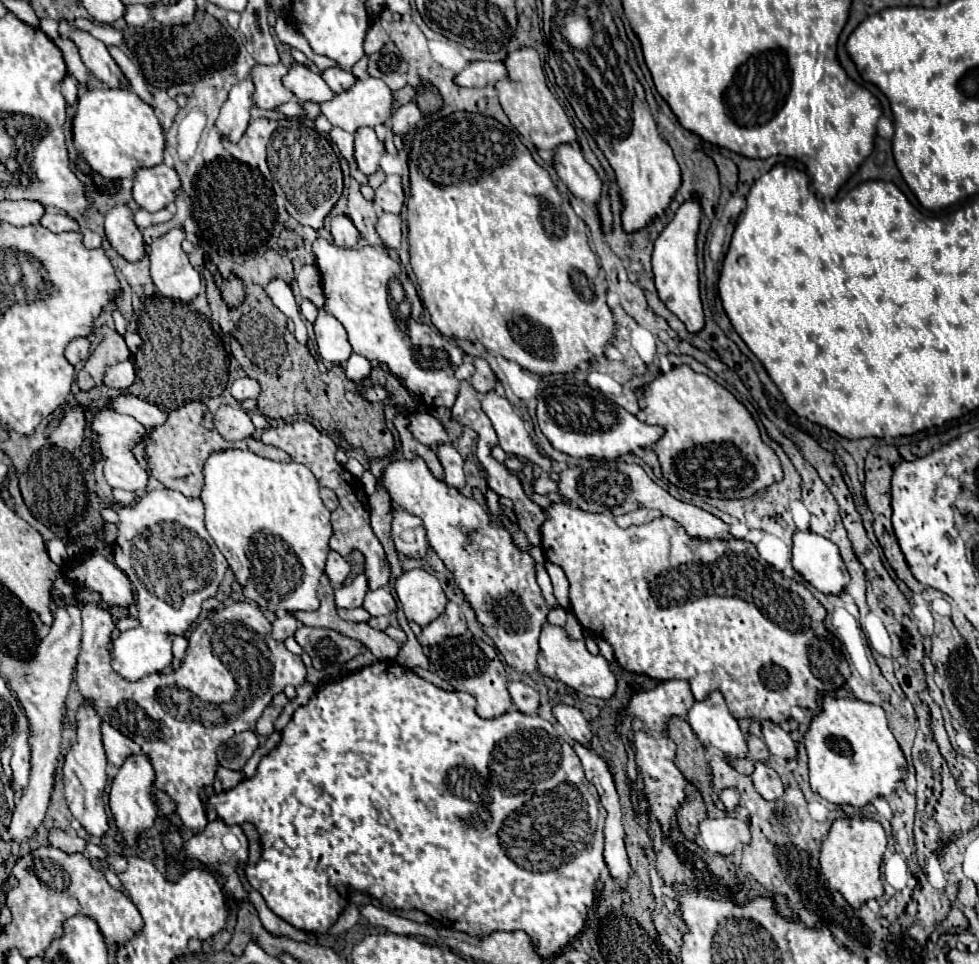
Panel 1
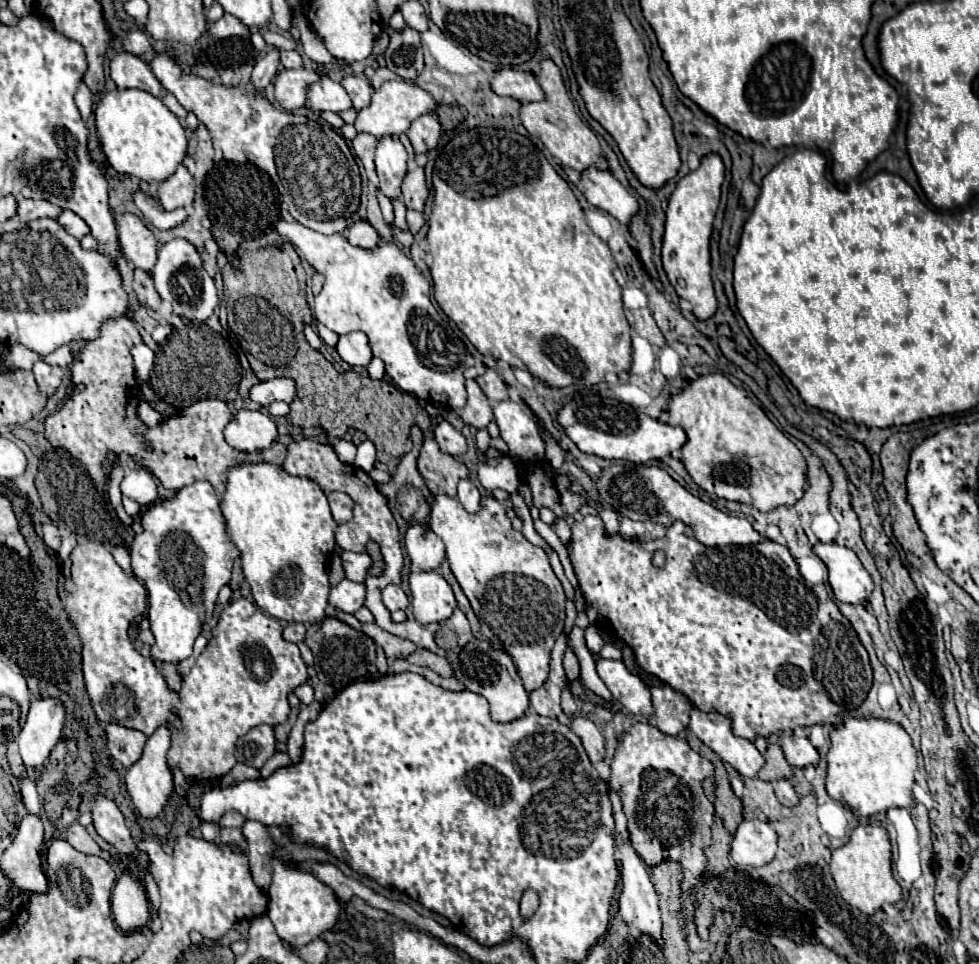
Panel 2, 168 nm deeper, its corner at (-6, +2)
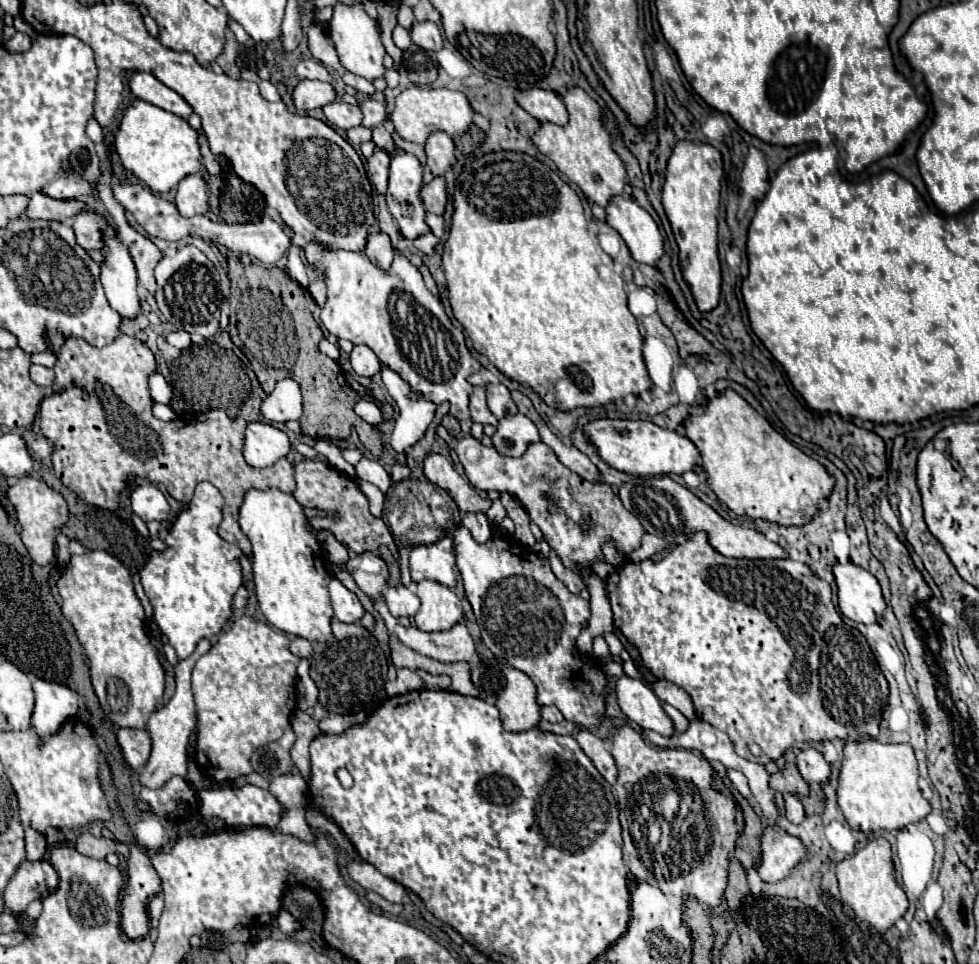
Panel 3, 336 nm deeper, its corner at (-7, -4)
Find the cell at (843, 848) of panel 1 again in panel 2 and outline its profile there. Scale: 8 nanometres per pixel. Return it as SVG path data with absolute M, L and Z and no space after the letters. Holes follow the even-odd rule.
M859 825L851 831L849 841L831 853L831 875L837 883L841 897L861 909L867 915L873 915L881 909L883 903L895 903L901 899L901 887L891 875L891 843L889 833L881 825Z

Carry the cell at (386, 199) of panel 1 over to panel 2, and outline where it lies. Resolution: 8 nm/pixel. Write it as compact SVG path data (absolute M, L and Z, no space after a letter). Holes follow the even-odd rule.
M411 167L401 183L401 195L407 209L423 211L425 199L427 199L427 185L425 185L425 173L421 167Z

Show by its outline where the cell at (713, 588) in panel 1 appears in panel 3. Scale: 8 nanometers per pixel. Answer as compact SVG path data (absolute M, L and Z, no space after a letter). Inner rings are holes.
M696 533L692 539L688 539L684 545L678 545L674 551L670 551L662 561L642 561L642 563L628 563L628 575L622 575L622 569L614 571L608 581L608 599L612 603L614 611L614 623L616 627L626 635L626 639L640 651L644 665L658 677L676 683L682 687L696 709L696 717L710 723L712 727L728 733L730 741L736 747L736 753L748 761L756 763L768 763L778 761L786 749L790 749L794 743L802 741L832 741L832 739L846 739L846 737L878 737L878 727L882 721L884 707L888 705L888 681L882 675L874 653L868 647L866 637L858 629L850 629L842 617L838 615L834 603L832 603L832 589L826 581L816 577L808 565L794 561L794 559L730 559L720 555L710 543L706 533ZM758 745L762 749L762 755L754 755L752 747Z

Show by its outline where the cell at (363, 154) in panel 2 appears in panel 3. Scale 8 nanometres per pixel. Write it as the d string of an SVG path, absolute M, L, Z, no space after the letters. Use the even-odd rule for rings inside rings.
M376 149L374 155L368 159L368 175L374 181L378 193L386 193L388 189L388 165L390 157L382 149Z

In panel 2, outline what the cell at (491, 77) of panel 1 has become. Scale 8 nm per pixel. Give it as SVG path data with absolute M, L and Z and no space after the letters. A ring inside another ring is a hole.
M511 67L495 71L495 75L491 77L491 89L497 95L507 95L521 103L543 99L543 91L541 91L537 79L531 73L511 69Z

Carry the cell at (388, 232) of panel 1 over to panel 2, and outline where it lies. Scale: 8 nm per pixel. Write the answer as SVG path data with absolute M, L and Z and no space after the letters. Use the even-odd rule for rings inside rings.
M407 211L407 225L409 225L409 233L415 235L421 227L423 227L423 213L419 211Z

